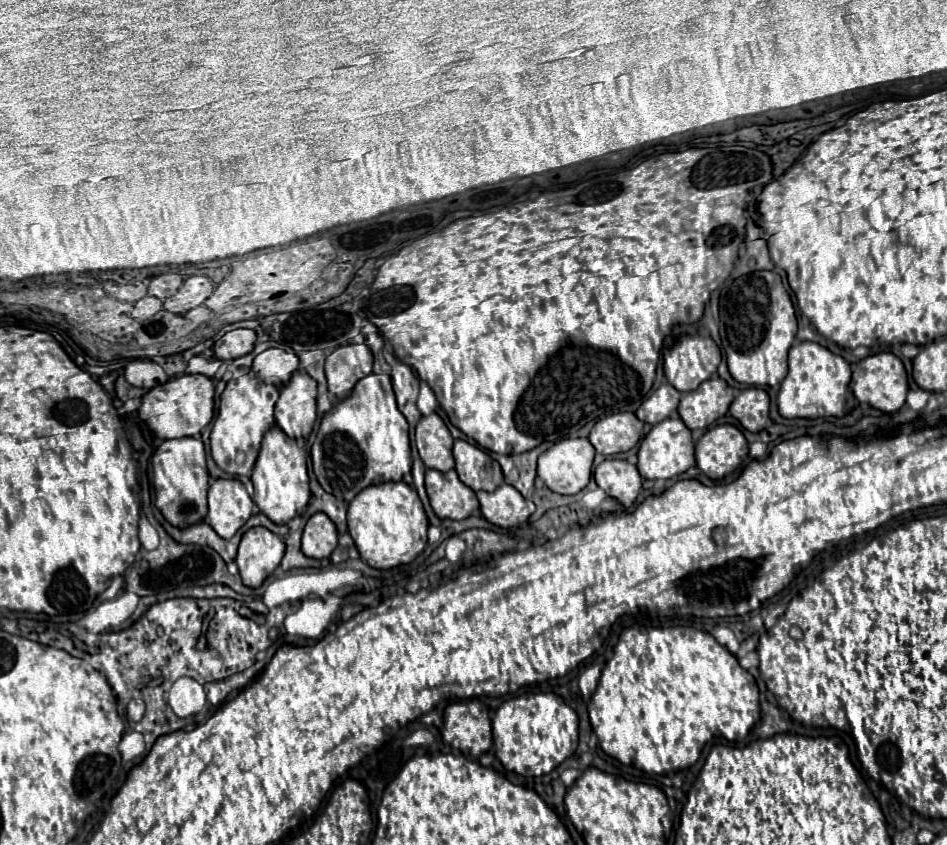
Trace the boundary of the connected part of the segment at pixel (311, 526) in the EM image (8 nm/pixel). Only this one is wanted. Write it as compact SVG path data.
M323 512L313 514L303 530L301 552L309 558L323 560L323 558L329 558L329 554L335 550L335 546L337 546L335 524Z

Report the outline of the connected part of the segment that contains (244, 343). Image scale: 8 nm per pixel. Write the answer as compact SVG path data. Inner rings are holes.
M231 330L215 342L213 352L219 360L235 360L249 354L255 348L255 342L255 330Z

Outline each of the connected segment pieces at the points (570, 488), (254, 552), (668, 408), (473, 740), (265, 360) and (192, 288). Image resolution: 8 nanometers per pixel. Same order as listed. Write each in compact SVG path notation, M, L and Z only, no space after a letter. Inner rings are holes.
M587 438L561 440L539 456L537 476L557 494L577 494L591 478L593 456L595 448Z
M249 528L239 544L237 566L243 584L249 588L259 588L263 580L281 564L285 554L285 544L279 536L267 528Z
M671 384L659 386L637 410L637 418L647 424L659 424L661 420L669 418L681 400L681 392L677 392Z
M477 698L449 704L443 714L441 736L453 750L479 758L493 744L489 708Z
M269 348L255 356L253 372L259 380L269 382L273 386L285 386L291 374L299 368L299 358L293 352L285 352L281 348Z
M189 276L179 288L179 292L165 300L163 308L173 314L185 314L191 308L201 306L213 294L213 290L215 286L207 276Z

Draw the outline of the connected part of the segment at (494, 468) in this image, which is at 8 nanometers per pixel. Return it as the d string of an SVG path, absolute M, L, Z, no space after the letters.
M455 440L453 456L455 456L455 470L459 474L459 480L467 484L473 492L479 490L493 492L503 484L503 474L499 464L481 448L465 440Z

